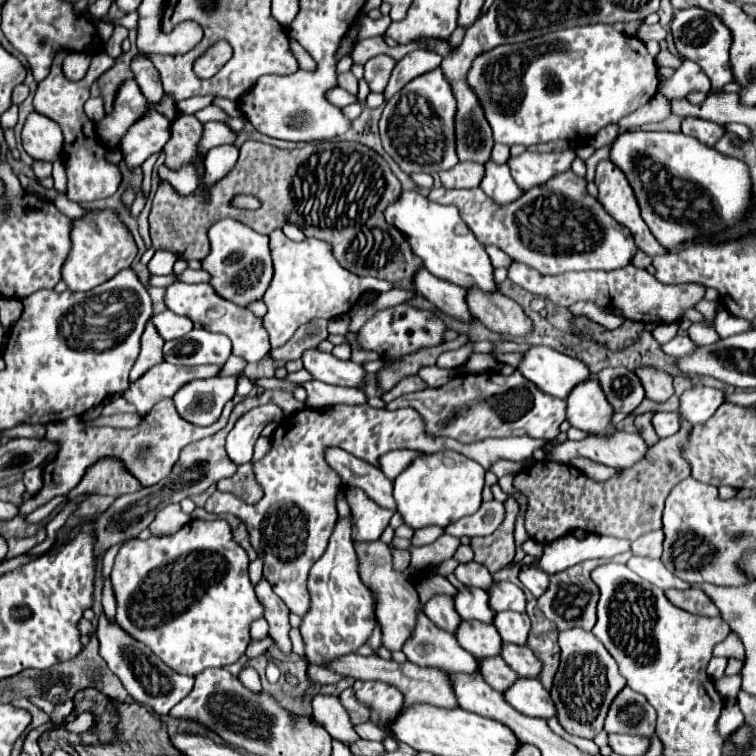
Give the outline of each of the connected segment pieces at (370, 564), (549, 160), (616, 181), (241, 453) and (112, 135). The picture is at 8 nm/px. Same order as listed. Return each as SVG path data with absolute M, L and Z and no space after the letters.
M382 541L374 543L356 543L358 553L358 565L360 565L360 577L368 585L368 589L374 593L376 603L380 605L380 611L376 611L376 617L380 617L380 629L382 629L382 643L390 649L402 649L406 639L412 635L412 629L416 625L416 613L420 609L418 593L414 585L406 581L406 577L392 567L392 551Z
M574 149L562 153L530 153L524 151L518 157L508 159L510 173L522 191L538 187L552 179L556 173L570 169L570 163L576 159Z
M600 161L596 167L596 179L598 187L598 201L602 207L624 227L630 229L634 241L638 247L648 255L660 255L666 253L666 249L656 241L656 237L650 233L648 225L640 217L640 209L634 197L634 191L624 177L624 173L612 163L612 161Z
M274 403L260 405L260 407L252 409L252 411L248 411L246 415L242 415L236 421L234 429L230 431L230 435L226 439L226 451L228 451L230 461L236 463L236 465L242 465L242 463L252 461L254 443L260 437L262 429L268 423L274 423L274 421L278 423L282 419L284 419L284 413Z
M134 79L124 81L114 99L114 111L96 123L96 133L108 149L114 149L126 129L146 113L146 99Z

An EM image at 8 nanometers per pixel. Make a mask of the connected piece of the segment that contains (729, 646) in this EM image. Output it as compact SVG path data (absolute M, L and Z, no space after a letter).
M730 633L722 643L718 643L718 645L714 647L714 655L716 655L716 657L726 657L726 659L734 657L734 659L738 659L738 661L744 661L744 647L742 647L742 643L738 641L738 637L736 637L734 633Z

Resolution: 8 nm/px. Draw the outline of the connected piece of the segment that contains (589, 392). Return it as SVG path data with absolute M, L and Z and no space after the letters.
M590 377L578 383L566 397L566 419L590 435L610 435L616 429L610 425L612 407L604 397L598 379Z

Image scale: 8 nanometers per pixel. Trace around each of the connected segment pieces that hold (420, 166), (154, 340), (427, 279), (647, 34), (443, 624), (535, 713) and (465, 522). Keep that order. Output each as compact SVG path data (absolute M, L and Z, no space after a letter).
M434 69L414 81L410 81L402 91L398 91L392 99L386 101L386 107L380 117L380 137L384 151L400 165L404 173L438 173L450 169L458 163L456 147L454 147L454 115L456 115L456 99L452 89L442 75L442 69Z
M148 323L144 329L144 335L142 335L140 355L138 355L138 359L130 371L130 381L136 381L136 377L142 377L150 367L164 361L162 359L162 345L164 345L164 339L158 335L154 325Z
M420 267L420 271L414 275L414 289L450 317L458 317L462 321L472 317L466 305L466 291L454 283L438 279L436 275L430 275L426 267Z
M643 23L638 30L638 38L644 43L649 40L656 40L660 42L661 40L665 40L666 36L667 32L660 23L654 25L647 25Z
M434 595L426 605L424 613L428 615L430 621L434 621L440 629L454 633L460 625L460 615L454 609L454 601L450 595Z
M516 679L512 687L504 691L506 703L516 707L516 711L530 717L556 717L556 709L550 701L550 693L542 687L538 679Z
M484 501L482 507L468 517L462 517L454 523L450 523L444 531L454 537L484 537L498 529L498 525L504 519L504 503L500 501Z

